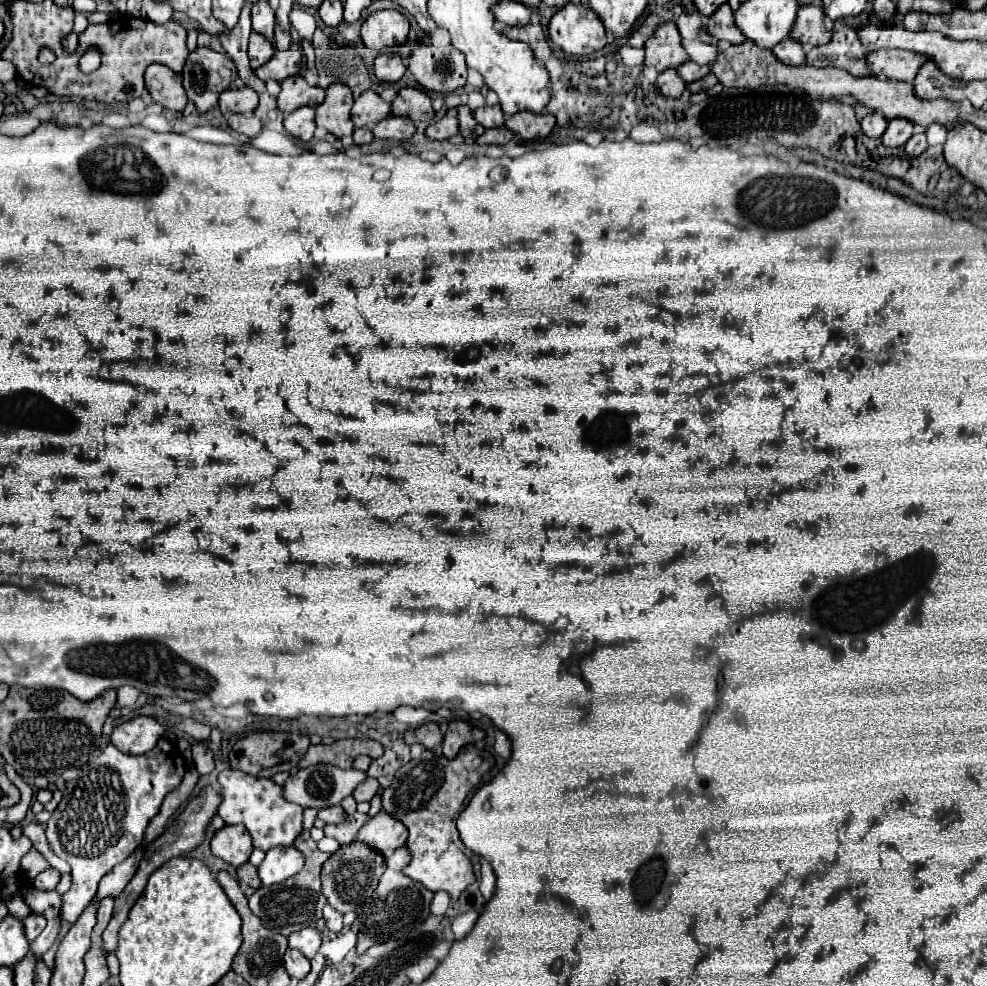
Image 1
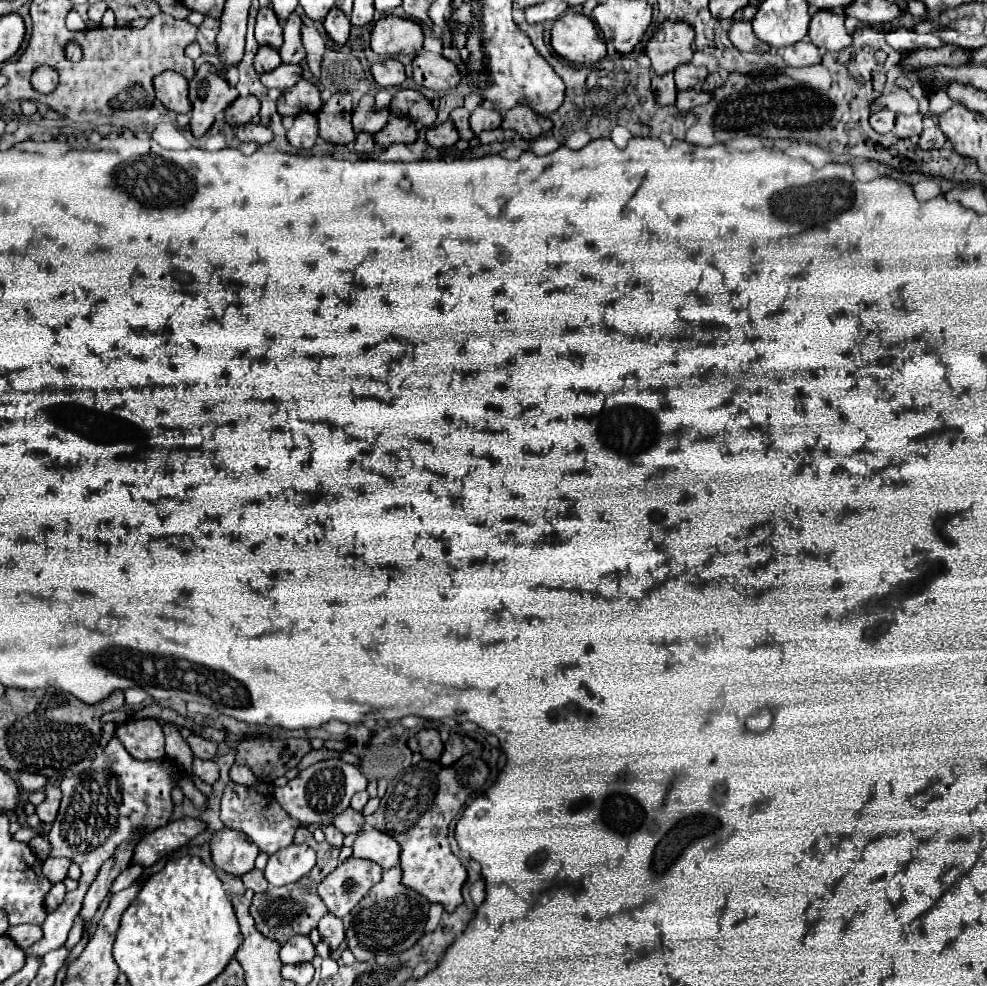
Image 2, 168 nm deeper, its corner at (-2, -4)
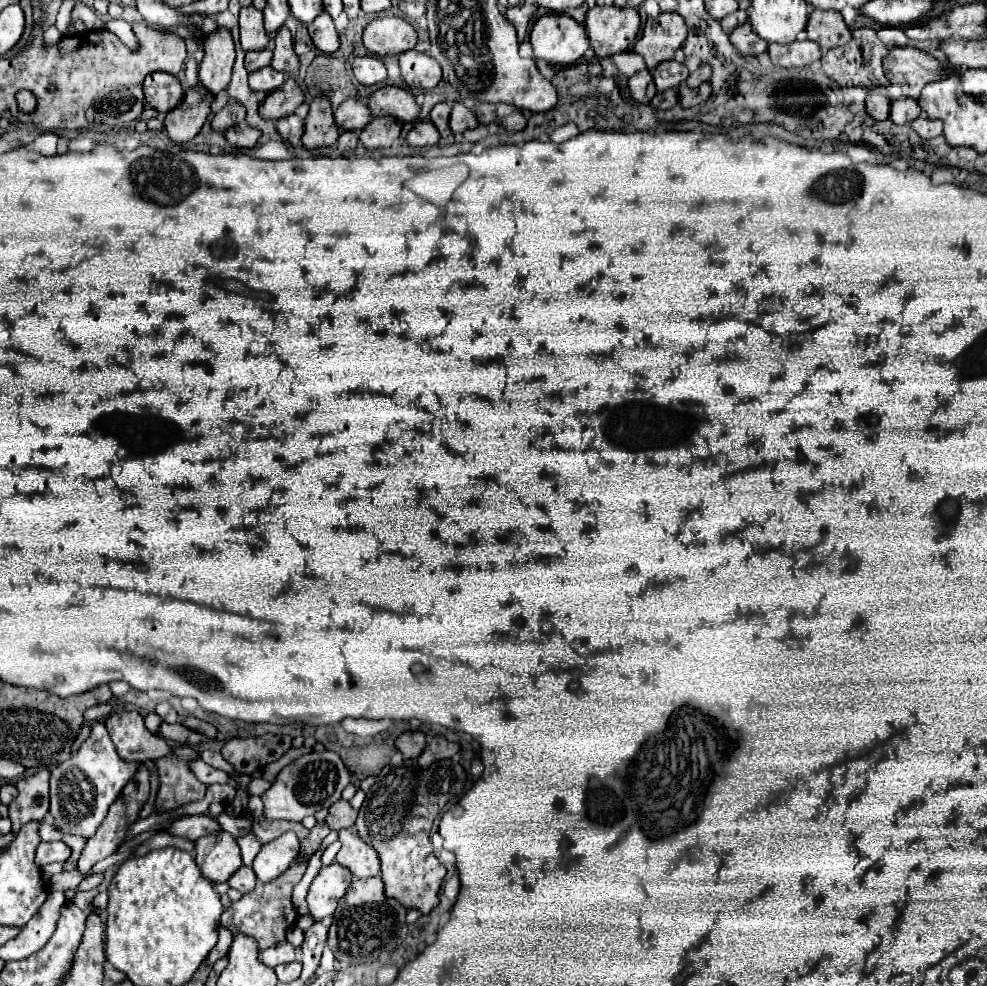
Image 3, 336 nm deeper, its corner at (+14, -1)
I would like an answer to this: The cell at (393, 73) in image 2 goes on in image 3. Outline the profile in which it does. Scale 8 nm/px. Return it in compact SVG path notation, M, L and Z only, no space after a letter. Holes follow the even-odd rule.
M378 56L352 58L352 72L362 86L374 86L386 80L386 66Z

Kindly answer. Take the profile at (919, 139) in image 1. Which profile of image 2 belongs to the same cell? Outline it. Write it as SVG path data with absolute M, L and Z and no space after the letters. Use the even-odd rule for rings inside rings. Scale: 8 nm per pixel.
M940 127L924 129L920 135L920 147L922 149L940 149L946 143L946 135L940 131Z

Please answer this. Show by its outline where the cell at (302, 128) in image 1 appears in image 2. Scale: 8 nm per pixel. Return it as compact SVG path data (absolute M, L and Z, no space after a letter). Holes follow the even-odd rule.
M300 113L288 131L288 141L296 149L312 149L318 137L318 119L314 113Z

